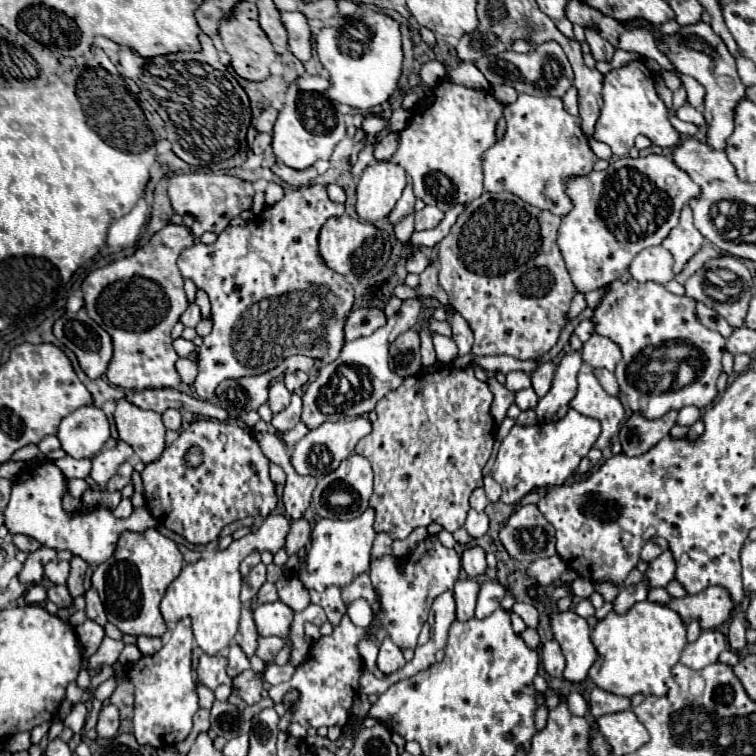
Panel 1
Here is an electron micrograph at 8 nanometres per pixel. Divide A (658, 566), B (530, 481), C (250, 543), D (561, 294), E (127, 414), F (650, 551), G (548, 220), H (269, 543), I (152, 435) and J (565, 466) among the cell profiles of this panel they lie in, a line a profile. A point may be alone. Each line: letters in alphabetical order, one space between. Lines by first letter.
A
B J
C H
D G
E I
F

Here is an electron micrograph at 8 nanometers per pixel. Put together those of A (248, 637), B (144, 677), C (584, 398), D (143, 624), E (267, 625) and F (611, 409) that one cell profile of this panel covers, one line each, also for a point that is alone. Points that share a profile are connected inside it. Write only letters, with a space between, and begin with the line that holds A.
A
B
C F
D
E

